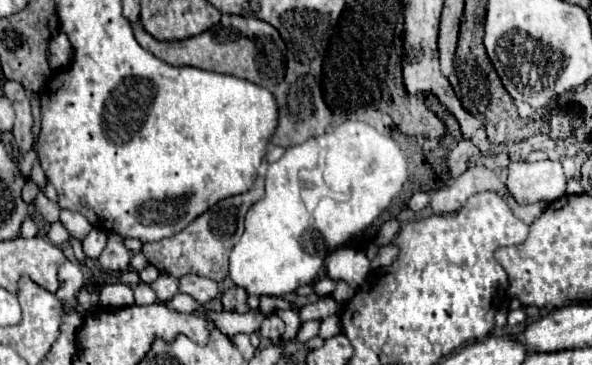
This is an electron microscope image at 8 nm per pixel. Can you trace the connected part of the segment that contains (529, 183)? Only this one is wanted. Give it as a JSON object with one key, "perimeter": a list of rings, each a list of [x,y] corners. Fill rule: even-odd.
{"perimeter":[[[514,161],[508,167],[506,187],[520,205],[554,201],[566,193],[566,177],[560,161]]]}

